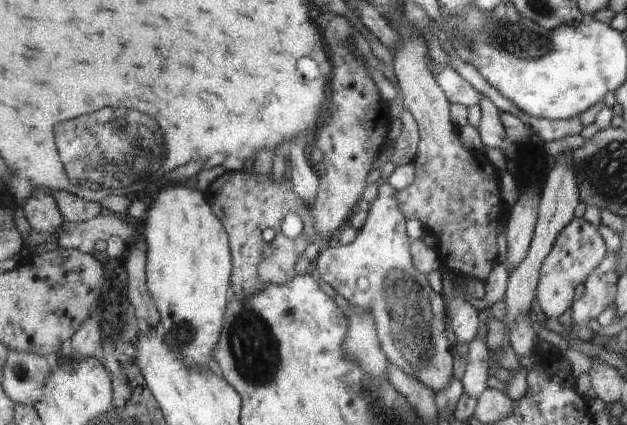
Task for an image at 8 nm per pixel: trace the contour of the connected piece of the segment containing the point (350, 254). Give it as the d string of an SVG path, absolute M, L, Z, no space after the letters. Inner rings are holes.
M387 180L379 182L379 193L371 203L367 219L357 232L357 238L349 243L340 241L326 245L318 252L314 265L319 276L337 294L349 301L353 308L367 312L373 319L377 328L378 342L390 363L395 363L408 375L415 375L436 394L448 386L453 372L453 358L449 352L447 342L447 318L445 318L445 304L441 296L433 292L427 284L427 278L413 266L409 254L409 238L405 234L405 215L398 208L398 200L394 198L394 188Z

